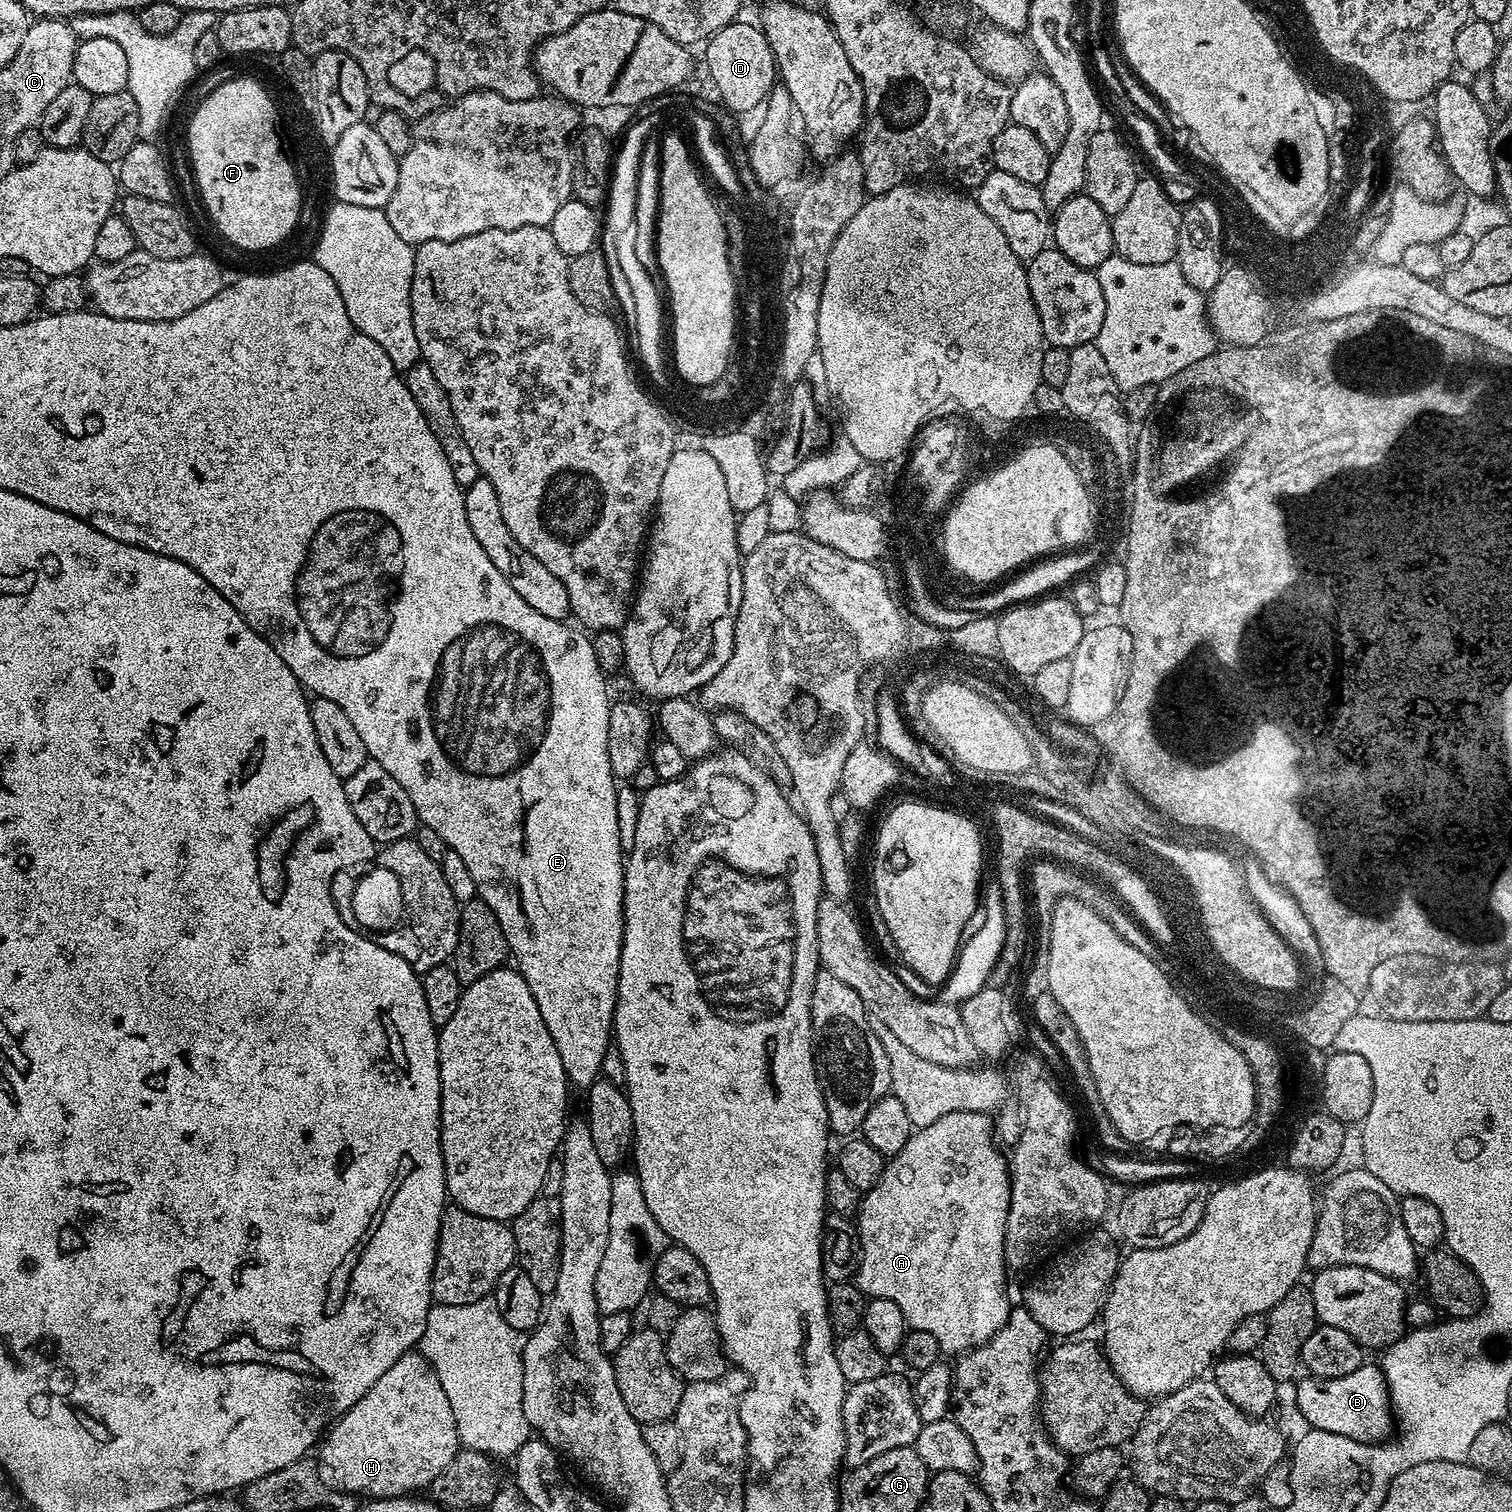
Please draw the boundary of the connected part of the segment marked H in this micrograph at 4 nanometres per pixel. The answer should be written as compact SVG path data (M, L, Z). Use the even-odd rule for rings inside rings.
M413 1350L402 1354L402 1358L327 1429L319 1452L335 1487L381 1500L427 1489L461 1450L450 1398L446 1398L446 1390L442 1390L442 1382L438 1382L438 1374L424 1353Z

